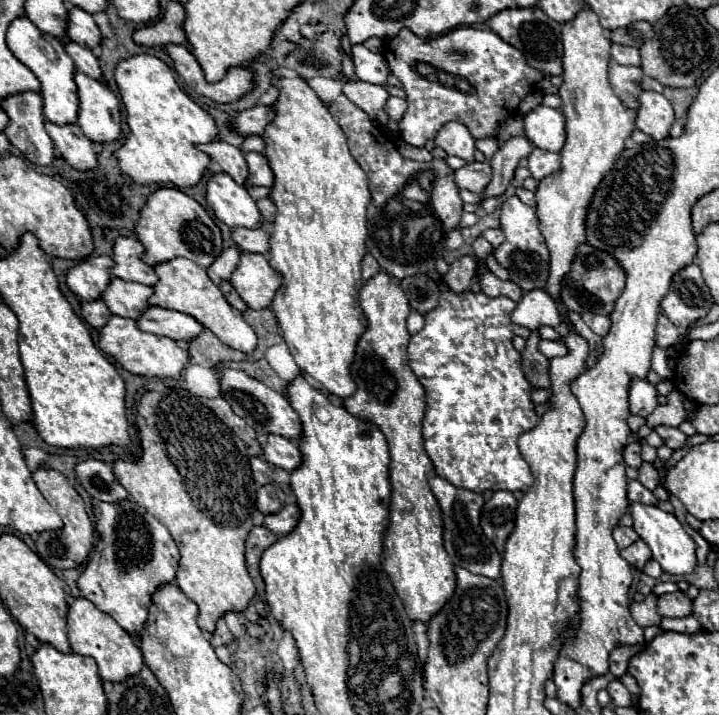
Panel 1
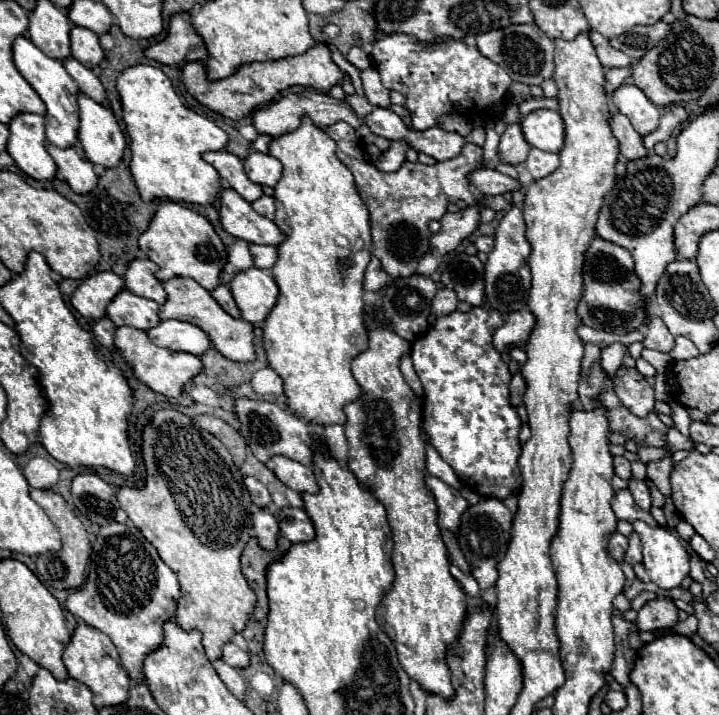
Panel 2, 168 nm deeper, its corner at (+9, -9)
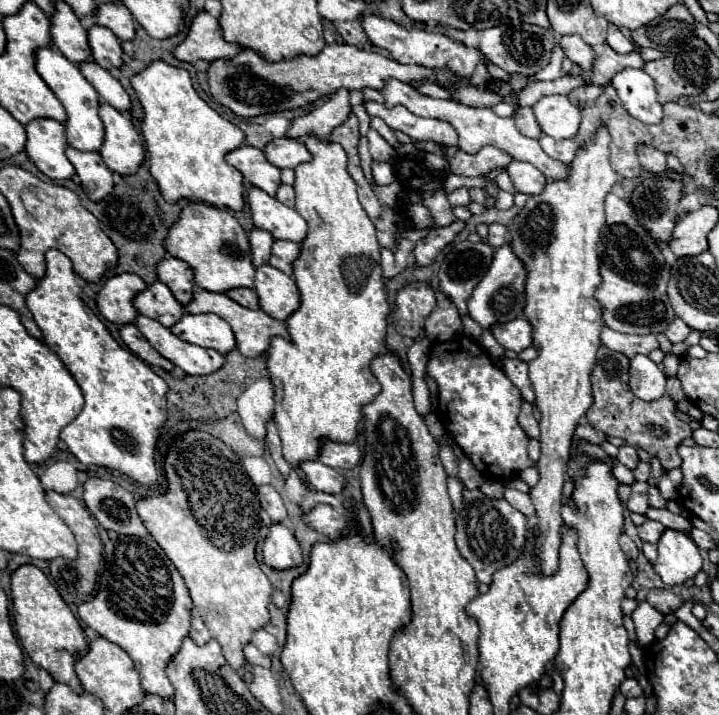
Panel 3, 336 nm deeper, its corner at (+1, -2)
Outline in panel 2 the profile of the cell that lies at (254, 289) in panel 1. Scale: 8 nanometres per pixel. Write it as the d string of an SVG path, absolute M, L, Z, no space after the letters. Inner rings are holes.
M254 266L234 276L230 292L242 312L242 318L252 324L262 324L278 298L278 286L270 270Z

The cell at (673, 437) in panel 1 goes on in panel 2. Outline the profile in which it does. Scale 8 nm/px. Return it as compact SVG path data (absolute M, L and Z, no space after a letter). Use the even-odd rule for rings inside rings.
M668 428L668 444L666 446L672 452L678 452L678 450L690 450L692 442L688 438L684 438L676 428Z

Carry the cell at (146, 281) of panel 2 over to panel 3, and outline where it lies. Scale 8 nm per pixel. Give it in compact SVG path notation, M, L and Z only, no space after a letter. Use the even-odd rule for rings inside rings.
M176 257L162 259L162 263L158 265L158 279L172 289L174 297L182 305L188 305L188 301L192 301L194 269L188 263L184 263Z

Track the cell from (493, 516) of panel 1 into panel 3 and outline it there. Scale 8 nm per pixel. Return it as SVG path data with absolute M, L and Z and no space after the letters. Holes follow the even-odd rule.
M468 489L462 491L462 497L462 511L456 513L456 545L460 555L472 565L476 579L480 583L490 583L498 569L514 563L520 557L526 543L528 521L506 499L490 499L482 491Z

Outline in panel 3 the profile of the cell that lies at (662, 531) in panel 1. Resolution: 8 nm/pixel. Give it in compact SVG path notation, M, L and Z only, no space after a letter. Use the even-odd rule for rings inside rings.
M666 529L658 541L654 571L666 585L682 585L702 569L702 555L696 543L682 531Z

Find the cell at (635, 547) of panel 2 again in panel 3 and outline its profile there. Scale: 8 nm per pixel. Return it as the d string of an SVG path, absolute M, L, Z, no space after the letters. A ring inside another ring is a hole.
M646 521L638 527L638 537L642 541L648 541L648 543L656 543L660 539L660 535L664 533L664 525L660 521Z

